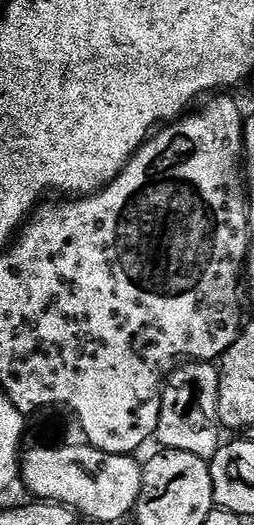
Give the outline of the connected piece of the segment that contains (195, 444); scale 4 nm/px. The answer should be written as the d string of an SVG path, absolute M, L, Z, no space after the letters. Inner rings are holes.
M192 360L186 361L184 364L178 365L176 369L170 373L161 392L161 411L159 412L159 424L157 425L157 432L155 435L156 441L161 441L160 444L167 450L178 450L179 452L191 452L195 456L204 458L206 460L212 460L215 456L217 449L223 445L223 427L219 420L219 384L221 383L221 375L218 367L213 362L194 362Z

